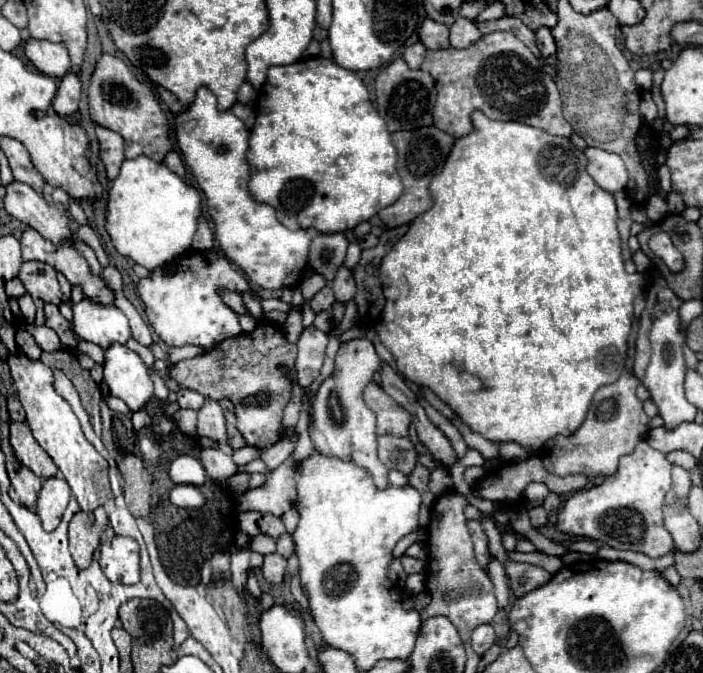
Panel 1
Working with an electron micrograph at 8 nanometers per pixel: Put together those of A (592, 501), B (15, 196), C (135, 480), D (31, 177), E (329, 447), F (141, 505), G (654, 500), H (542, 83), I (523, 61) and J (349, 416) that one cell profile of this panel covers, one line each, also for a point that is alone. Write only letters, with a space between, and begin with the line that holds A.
A G
B
C F
D
E J
H I

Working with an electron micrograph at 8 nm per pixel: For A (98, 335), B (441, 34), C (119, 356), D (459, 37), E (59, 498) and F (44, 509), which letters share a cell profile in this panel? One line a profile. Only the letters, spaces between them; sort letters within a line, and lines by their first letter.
A
B
C
D
E F

